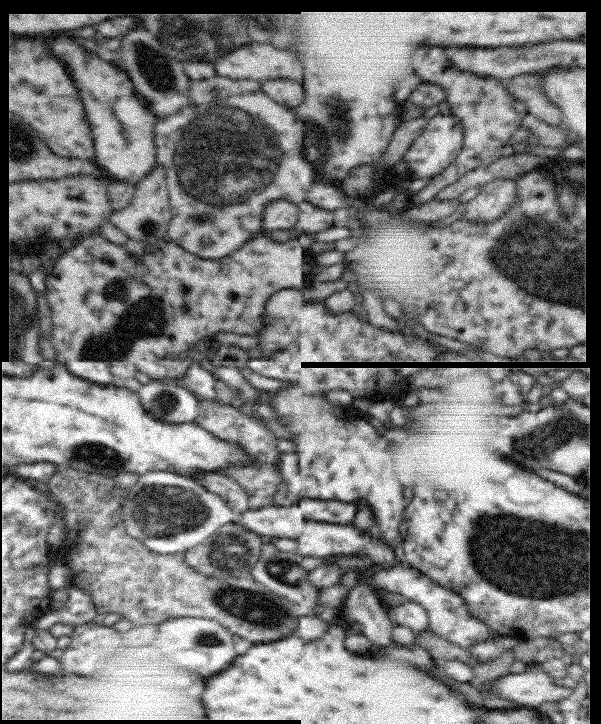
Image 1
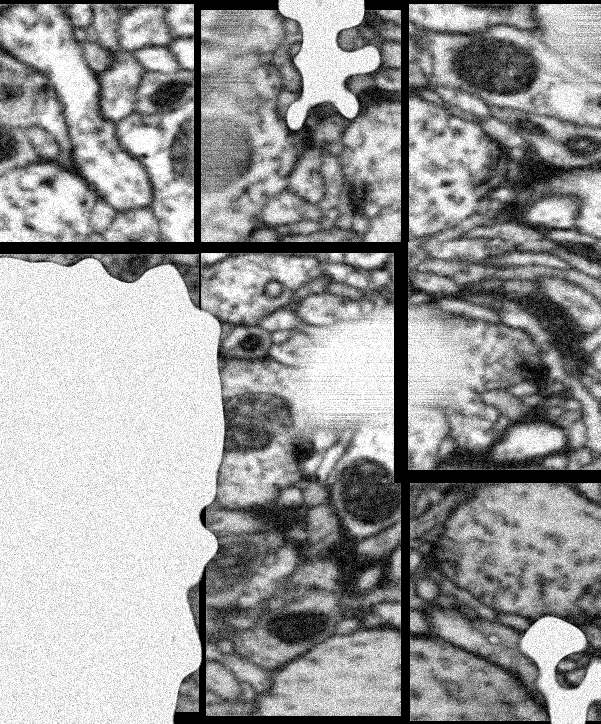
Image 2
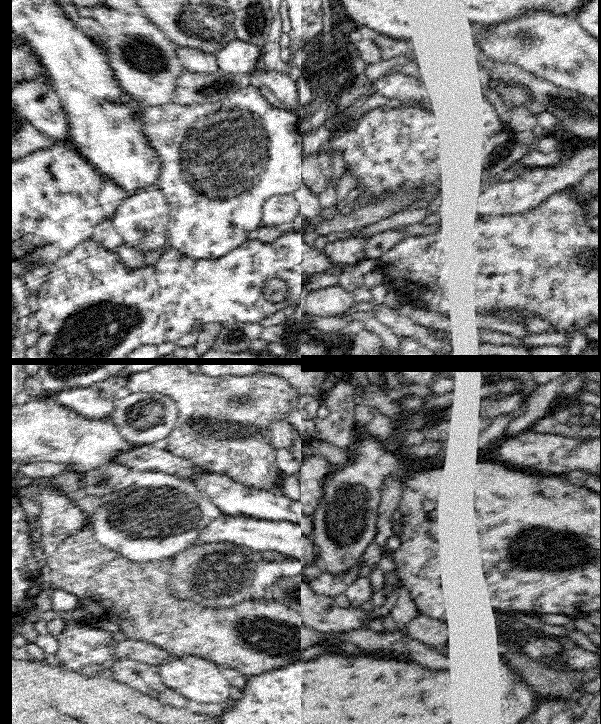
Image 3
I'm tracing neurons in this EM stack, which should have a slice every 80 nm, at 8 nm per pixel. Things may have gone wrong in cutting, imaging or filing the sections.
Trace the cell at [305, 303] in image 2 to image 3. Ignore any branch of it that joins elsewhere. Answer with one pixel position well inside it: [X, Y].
[331, 302]

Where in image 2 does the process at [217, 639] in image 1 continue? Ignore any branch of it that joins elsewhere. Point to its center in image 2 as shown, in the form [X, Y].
[212, 675]

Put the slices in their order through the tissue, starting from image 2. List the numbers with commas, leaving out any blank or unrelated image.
2, 3, 1

